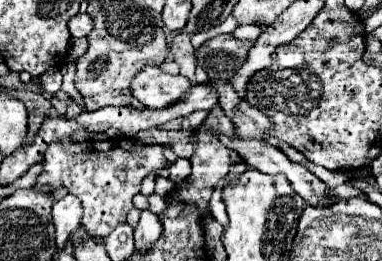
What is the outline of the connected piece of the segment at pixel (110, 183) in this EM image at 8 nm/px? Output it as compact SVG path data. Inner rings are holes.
M64 139L52 143L44 155L44 171L38 175L34 187L56 189L64 185L72 195L82 201L84 215L82 225L92 237L104 239L118 223L126 221L126 213L132 209L132 197L140 191L140 183L148 173L160 173L168 161L162 155L162 145L144 145L132 139L108 139L74 143Z

